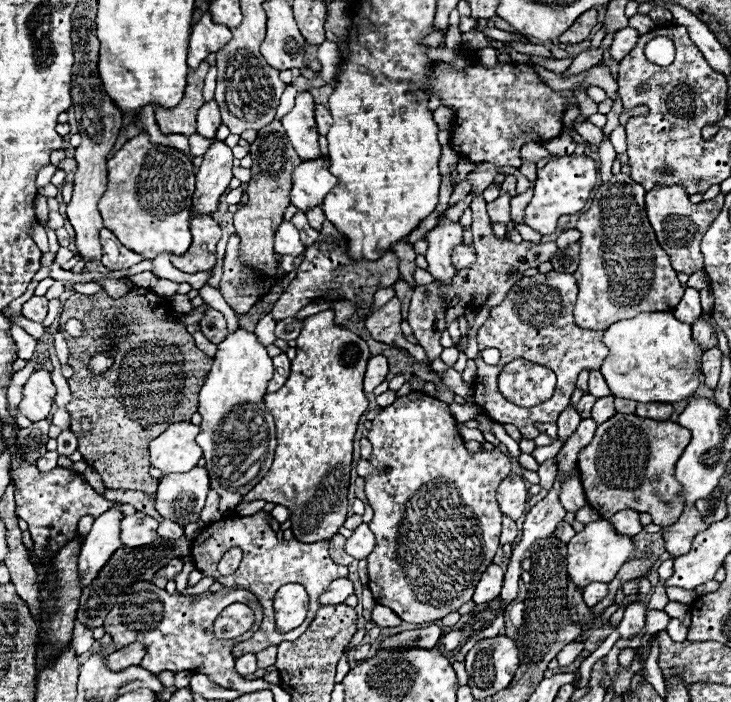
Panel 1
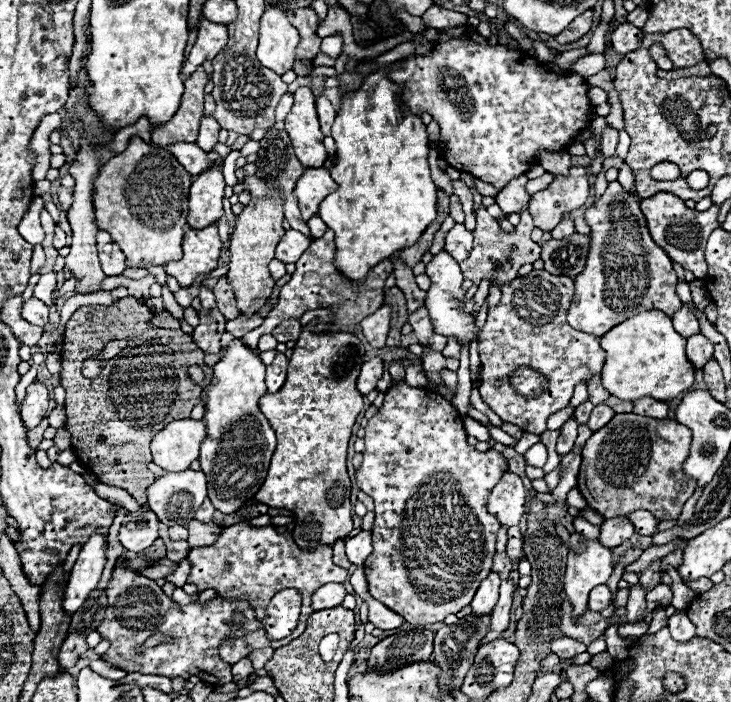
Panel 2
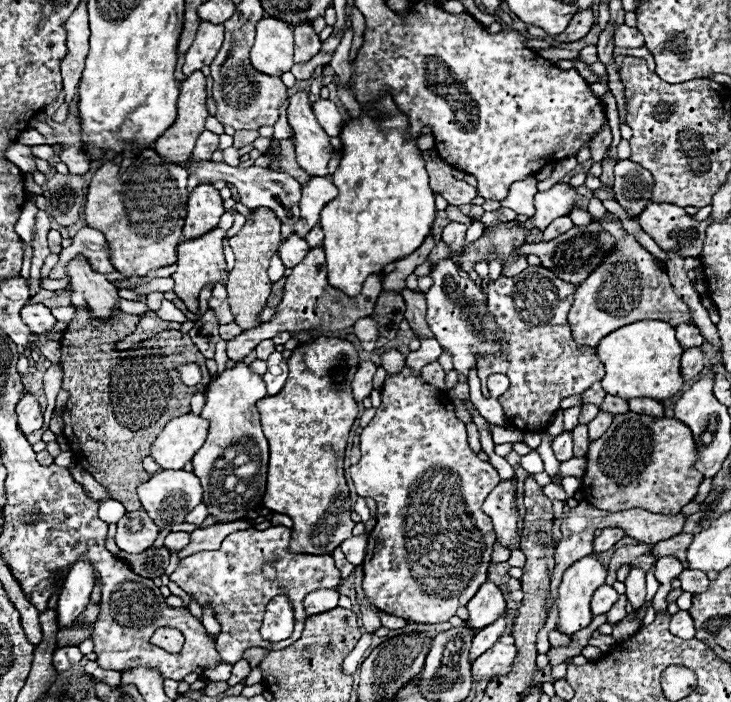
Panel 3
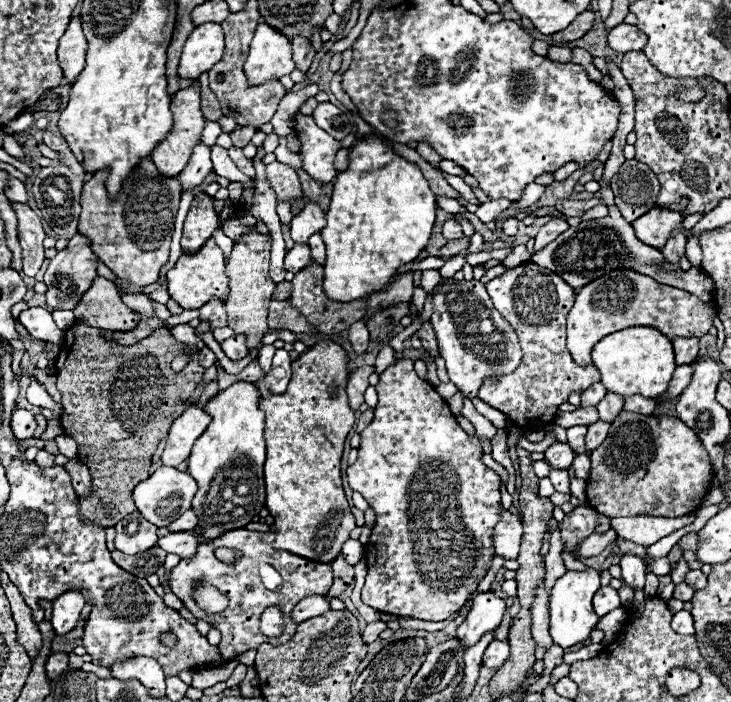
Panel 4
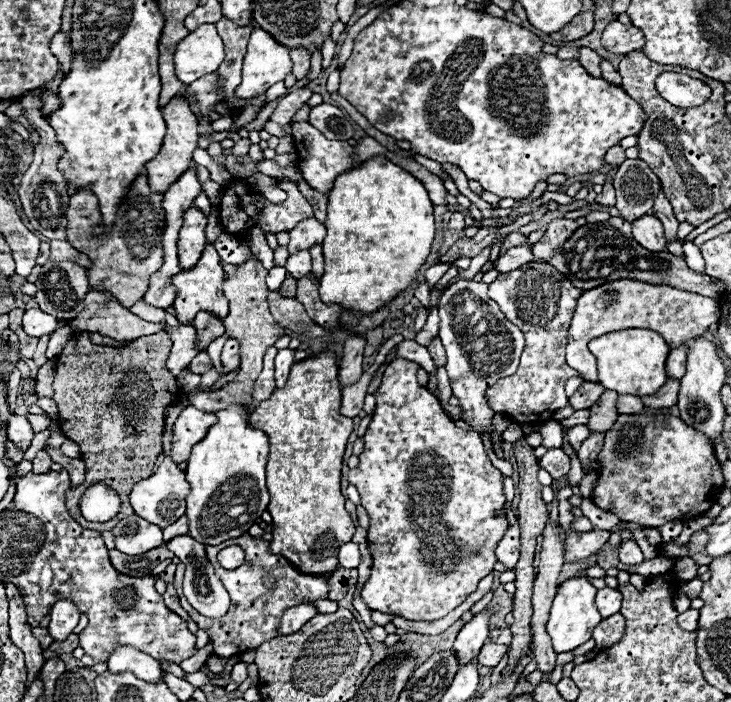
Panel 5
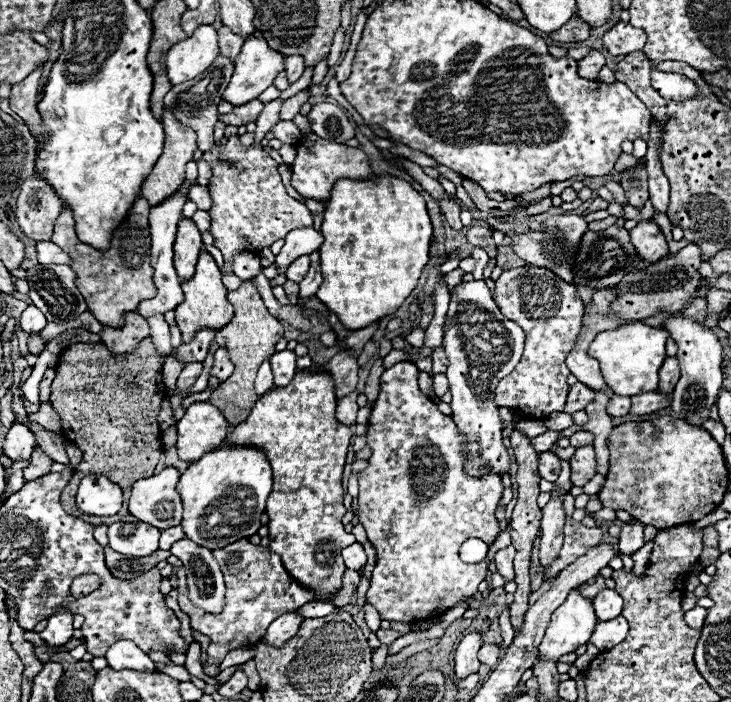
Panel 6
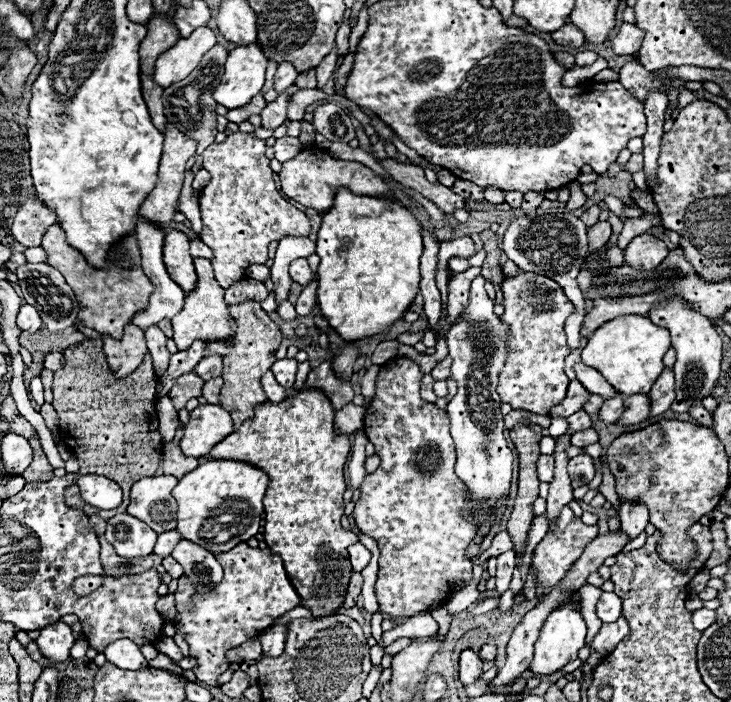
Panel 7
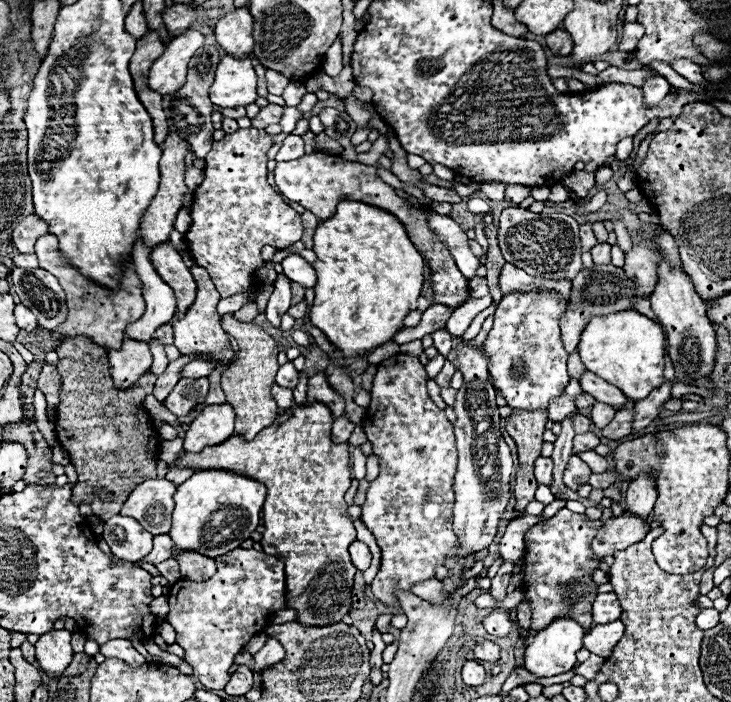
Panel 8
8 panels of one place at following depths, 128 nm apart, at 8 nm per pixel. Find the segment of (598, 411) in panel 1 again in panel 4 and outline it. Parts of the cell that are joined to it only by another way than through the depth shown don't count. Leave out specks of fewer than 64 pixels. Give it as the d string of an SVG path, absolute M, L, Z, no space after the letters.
M598 420L598 422L590 424L588 434L586 434L586 450L594 450L596 446L600 446L600 442L604 442L608 430L610 430L610 422Z

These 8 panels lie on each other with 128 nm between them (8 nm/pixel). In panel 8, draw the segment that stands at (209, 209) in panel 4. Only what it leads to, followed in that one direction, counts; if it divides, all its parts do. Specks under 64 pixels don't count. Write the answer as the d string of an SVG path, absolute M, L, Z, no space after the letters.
M162 242L152 250L152 262L156 262L156 270L172 290L178 300L178 314L188 310L188 306L196 298L196 282L192 278L190 268L184 264L180 252L172 246L172 242Z

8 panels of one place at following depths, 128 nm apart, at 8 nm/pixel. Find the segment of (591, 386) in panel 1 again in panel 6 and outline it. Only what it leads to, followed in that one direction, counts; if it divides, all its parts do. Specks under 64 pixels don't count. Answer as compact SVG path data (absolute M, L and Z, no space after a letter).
M576 382L574 386L570 386L570 392L568 392L568 402L566 402L566 408L564 412L566 414L574 414L578 410L584 410L584 406L588 406L588 402L594 400L594 390L584 386L582 382Z

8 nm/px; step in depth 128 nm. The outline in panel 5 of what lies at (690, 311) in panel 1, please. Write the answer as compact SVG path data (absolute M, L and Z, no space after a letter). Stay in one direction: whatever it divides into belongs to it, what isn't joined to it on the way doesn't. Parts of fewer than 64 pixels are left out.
M678 346L672 348L666 360L666 370L670 378L682 378L686 372L686 358L688 358L688 348L686 346Z

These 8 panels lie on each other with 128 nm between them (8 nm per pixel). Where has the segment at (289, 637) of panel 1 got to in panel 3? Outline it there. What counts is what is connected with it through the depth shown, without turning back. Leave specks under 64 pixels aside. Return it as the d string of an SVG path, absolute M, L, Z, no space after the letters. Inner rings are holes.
M272 526L268 530L238 530L224 538L220 550L214 552L196 552L180 560L176 572L170 574L170 580L176 582L200 604L210 602L214 608L216 620L222 624L222 632L216 638L216 650L228 664L236 664L242 660L242 654L252 648L268 648L268 650L282 650L290 644L272 644L260 638L260 626L266 604L278 596L286 594L292 602L296 614L296 640L304 630L304 620L308 614L302 614L302 600L310 590L318 590L324 586L338 586L342 582L340 570L334 566L330 554L314 556L314 554L294 554L288 550L290 542L290 528L286 526ZM272 564L276 570L276 578L268 580L262 574L262 566Z

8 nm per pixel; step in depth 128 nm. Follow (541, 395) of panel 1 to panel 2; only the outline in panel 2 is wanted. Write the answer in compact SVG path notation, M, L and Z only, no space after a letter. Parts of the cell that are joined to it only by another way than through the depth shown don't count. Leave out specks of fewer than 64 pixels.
M528 366L516 368L508 376L508 382L516 390L516 394L524 396L524 398L536 398L536 396L540 396L548 388L546 376L536 372L536 370L532 370L532 368L528 368Z

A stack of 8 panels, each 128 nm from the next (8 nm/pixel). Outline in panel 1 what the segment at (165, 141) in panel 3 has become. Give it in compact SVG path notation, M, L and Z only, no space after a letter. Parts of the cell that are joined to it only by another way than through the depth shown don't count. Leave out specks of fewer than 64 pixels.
M202 62L196 70L188 72L188 84L184 98L174 108L156 106L156 122L164 134L192 136L196 132L196 110L204 104L202 86L210 64Z

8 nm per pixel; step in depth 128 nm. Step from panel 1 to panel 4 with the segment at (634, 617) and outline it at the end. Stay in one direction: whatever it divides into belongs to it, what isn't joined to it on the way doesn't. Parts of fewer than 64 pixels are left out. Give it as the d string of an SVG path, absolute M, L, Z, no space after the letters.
M624 554L620 560L622 566L622 580L632 590L644 590L644 576L646 576L646 564L642 558L634 554Z

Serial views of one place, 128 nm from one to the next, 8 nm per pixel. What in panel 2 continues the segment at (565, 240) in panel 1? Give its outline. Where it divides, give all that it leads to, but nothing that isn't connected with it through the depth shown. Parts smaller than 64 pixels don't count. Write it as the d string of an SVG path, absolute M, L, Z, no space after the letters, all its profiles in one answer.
M564 218L550 234L552 234L552 238L554 240L560 240L560 238L568 238L568 236L572 236L576 230L574 230L574 222L572 220L568 220L568 218Z

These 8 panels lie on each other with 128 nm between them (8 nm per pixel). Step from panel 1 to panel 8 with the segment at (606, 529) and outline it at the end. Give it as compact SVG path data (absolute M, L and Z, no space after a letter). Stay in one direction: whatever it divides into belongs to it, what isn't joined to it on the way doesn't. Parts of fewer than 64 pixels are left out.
M556 618L552 624L548 624L544 630L540 630L532 644L526 646L524 652L524 668L540 678L550 678L550 676L558 676L564 674L568 670L574 668L576 664L576 652L582 648L582 638L584 638L586 630L572 618Z

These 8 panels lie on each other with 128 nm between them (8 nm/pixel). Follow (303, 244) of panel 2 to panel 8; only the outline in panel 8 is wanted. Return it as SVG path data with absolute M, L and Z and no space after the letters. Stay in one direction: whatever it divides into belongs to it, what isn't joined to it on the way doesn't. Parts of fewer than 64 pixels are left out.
M298 254L286 256L282 260L282 268L284 268L284 274L292 282L298 282L304 288L314 288L314 284L316 284L316 272L314 272L312 264L308 264L302 256L298 256Z

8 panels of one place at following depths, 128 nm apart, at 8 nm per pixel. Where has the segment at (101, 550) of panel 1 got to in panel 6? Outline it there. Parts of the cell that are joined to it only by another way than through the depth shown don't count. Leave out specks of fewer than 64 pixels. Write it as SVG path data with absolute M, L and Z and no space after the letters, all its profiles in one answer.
M58 608L56 614L52 614L48 618L48 626L44 632L40 632L42 640L48 644L48 646L62 646L66 644L70 638L72 638L72 612L66 610L66 608Z

